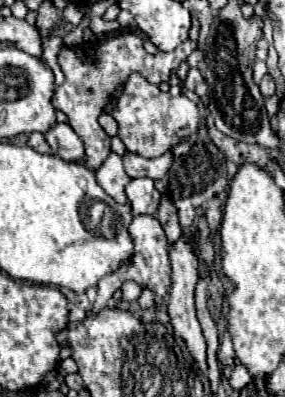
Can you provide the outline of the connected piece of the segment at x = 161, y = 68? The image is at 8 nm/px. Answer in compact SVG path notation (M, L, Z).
M121 31L121 33L123 35L115 35L115 37L109 37L109 39L101 41L97 47L93 47L93 51L87 51L87 49L73 51L69 47L63 47L59 51L59 55L57 55L57 63L59 63L61 71L65 73L65 83L55 89L53 107L59 109L59 111L63 111L67 115L69 125L73 127L73 131L81 137L81 141L85 145L83 163L87 167L95 169L95 171L103 165L103 161L111 153L111 149L109 149L109 137L101 129L101 125L97 123L97 117L103 111L103 107L109 103L111 93L115 91L115 87L119 83L125 83L125 79L133 71L139 71L151 83L159 85L161 81L167 81L169 73L173 69L177 69L179 63L185 61L187 55L197 47L197 43L185 41L175 51L169 51L169 53L159 51L157 55L149 55L143 49L143 41L141 41L139 35L135 35L133 31Z

